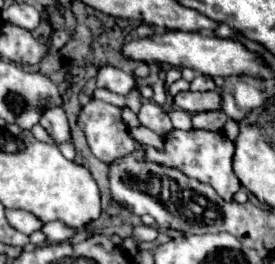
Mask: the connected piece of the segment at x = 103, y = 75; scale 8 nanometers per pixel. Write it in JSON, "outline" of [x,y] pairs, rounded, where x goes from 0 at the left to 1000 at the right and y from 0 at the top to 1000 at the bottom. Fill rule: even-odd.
{"outline":[[[364,250],[349,280],[349,326],[393,333],[400,348],[451,364],[495,326],[495,311],[487,311],[487,288],[458,280],[451,265],[429,265],[415,250]]]}

